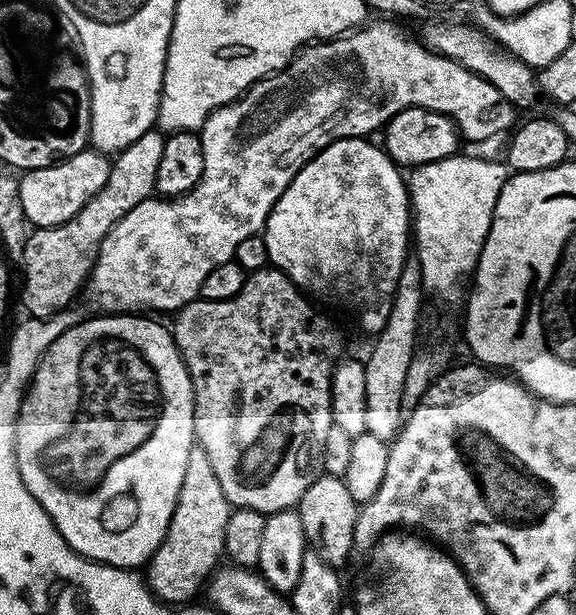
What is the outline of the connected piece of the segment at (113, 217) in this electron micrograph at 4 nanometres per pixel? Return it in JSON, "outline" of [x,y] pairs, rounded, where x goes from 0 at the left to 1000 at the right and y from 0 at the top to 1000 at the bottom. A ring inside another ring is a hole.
{"outline":[[[266,207],[253,220],[233,226],[226,239],[208,244],[194,262],[191,291],[167,317],[163,317],[115,363],[95,366],[85,372],[63,372],[47,380],[42,420],[42,496],[57,515],[85,515],[116,502],[127,494],[132,475],[148,468],[158,446],[160,431],[174,407],[177,389],[226,343],[226,337],[240,337],[240,330],[271,314],[271,286],[274,263],[281,260],[281,239],[286,218]]]}

